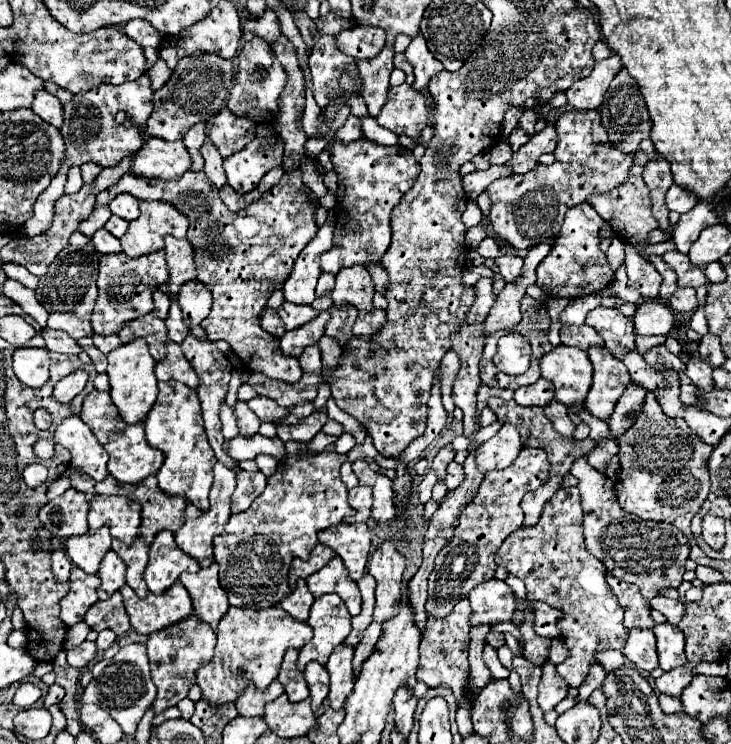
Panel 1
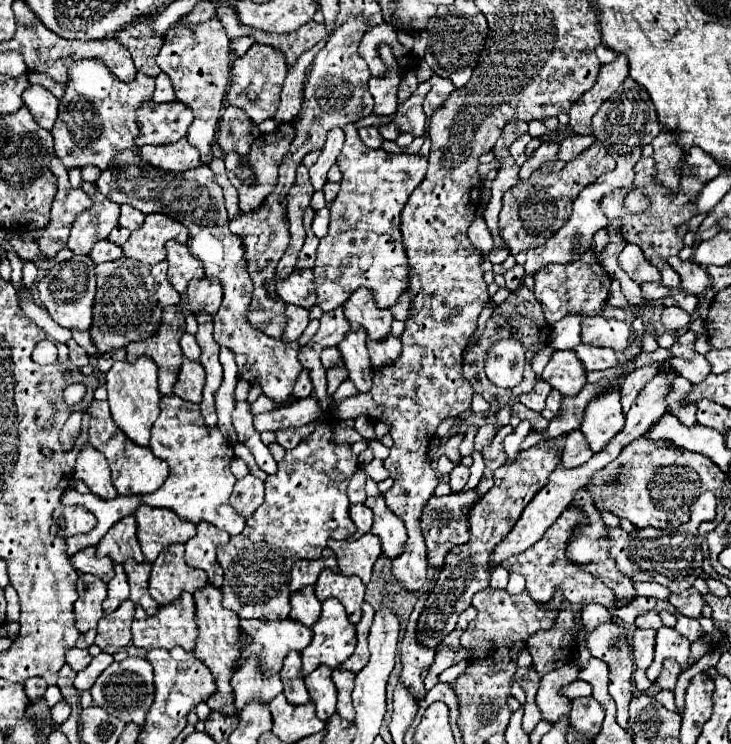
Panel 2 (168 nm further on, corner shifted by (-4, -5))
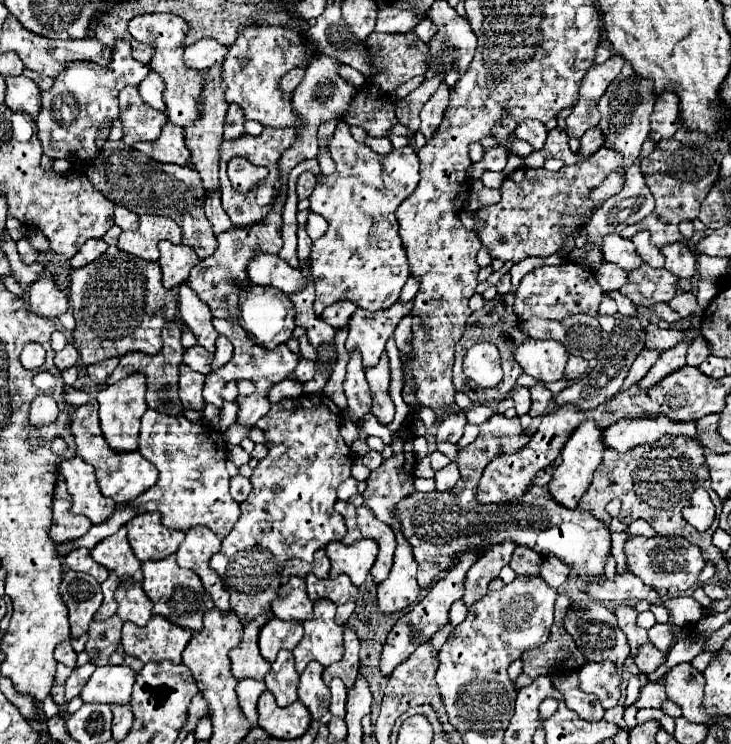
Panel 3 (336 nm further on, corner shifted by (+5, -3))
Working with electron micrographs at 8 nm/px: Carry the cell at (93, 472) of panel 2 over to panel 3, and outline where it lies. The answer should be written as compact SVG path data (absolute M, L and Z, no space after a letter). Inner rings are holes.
M80 457L62 461L60 473L72 495L72 513L86 515L92 523L106 521L114 511L114 501L100 493L94 467Z

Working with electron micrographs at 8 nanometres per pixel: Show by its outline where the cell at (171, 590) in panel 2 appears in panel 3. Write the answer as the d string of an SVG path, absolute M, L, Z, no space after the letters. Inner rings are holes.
M168 555L166 559L160 559L160 561L144 561L142 571L144 571L142 589L154 603L152 611L156 615L170 619L172 623L176 623L180 627L186 627L190 631L200 631L204 611L208 611L208 607L214 607L212 599L208 597L208 593L202 587L200 577L196 577L196 573L190 569L180 569L176 565L174 555Z

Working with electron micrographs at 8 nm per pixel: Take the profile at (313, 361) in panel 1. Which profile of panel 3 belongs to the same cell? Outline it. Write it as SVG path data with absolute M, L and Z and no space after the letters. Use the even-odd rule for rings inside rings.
M286 379L268 391L270 403L282 403L284 399L296 399L302 395L302 383L295 379Z

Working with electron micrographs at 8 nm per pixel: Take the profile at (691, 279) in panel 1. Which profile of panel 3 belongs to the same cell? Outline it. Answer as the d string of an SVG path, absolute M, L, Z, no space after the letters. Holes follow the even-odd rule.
M672 243L662 247L662 255L666 257L666 269L678 279L692 279L696 275L696 255L688 247Z

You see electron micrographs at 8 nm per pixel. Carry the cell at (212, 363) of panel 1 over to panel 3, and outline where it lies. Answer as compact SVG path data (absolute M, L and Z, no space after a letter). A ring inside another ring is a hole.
M184 283L180 285L180 291L178 291L178 309L180 309L180 319L192 329L198 345L202 345L206 351L212 353L218 337L216 329L210 323L212 313L192 289L184 287Z

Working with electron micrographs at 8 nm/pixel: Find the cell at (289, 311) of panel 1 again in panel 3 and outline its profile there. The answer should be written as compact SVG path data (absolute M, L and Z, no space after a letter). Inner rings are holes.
M252 285L252 291L244 291L244 295L240 295L240 315L238 315L238 321L240 321L240 327L252 337L252 341L256 345L262 345L262 347L276 347L280 343L286 343L290 337L292 337L292 331L296 327L294 323L294 305L292 301L272 289L272 287L260 287L260 285Z

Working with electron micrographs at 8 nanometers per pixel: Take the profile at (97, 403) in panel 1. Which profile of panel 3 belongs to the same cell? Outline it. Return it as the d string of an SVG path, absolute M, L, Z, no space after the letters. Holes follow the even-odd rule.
M94 399L88 401L86 405L80 405L72 413L70 425L72 425L72 435L76 437L76 455L86 459L86 463L94 465L102 495L112 497L116 503L128 503L158 481L158 469L152 463L148 463L148 459L144 459L138 451L122 453L110 449L98 423L98 403Z

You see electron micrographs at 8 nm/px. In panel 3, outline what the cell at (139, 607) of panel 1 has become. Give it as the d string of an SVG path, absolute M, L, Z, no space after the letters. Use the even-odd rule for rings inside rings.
M152 615L146 627L138 627L134 623L124 623L122 627L122 647L128 655L134 655L148 661L164 661L170 659L174 663L182 663L182 651L192 633L184 627L168 621L162 615Z

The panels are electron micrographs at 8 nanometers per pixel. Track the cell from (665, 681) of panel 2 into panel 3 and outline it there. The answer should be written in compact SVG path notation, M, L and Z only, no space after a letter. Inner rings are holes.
M646 643L640 649L640 655L636 657L636 665L638 665L640 673L644 673L644 675L654 673L664 663L666 663L666 653L656 651L656 647L652 647L652 643Z

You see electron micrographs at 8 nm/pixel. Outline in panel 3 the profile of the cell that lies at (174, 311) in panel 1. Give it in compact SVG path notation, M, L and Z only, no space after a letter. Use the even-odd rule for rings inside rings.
M194 345L194 347L184 349L184 363L186 363L190 369L206 375L206 373L208 373L208 367L210 367L210 363L212 363L212 357L208 355L208 351L204 351L204 347Z

